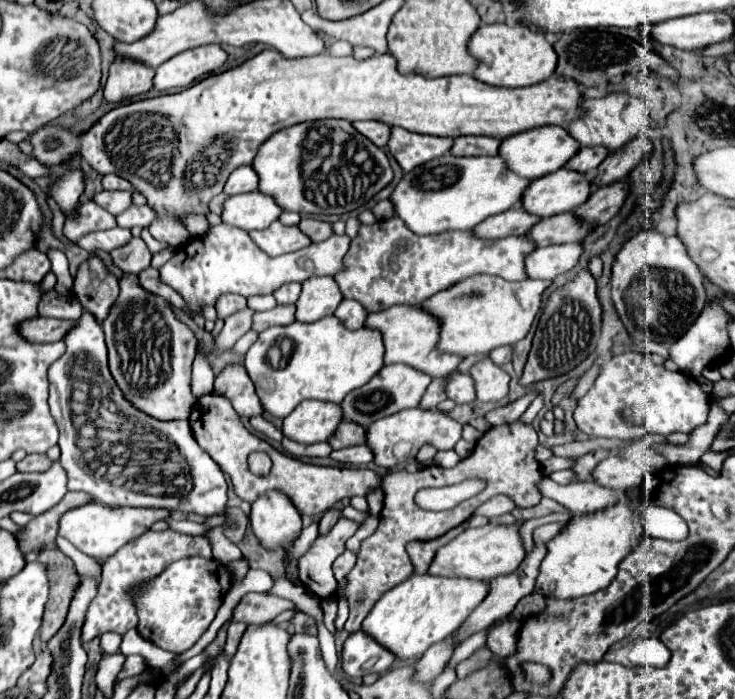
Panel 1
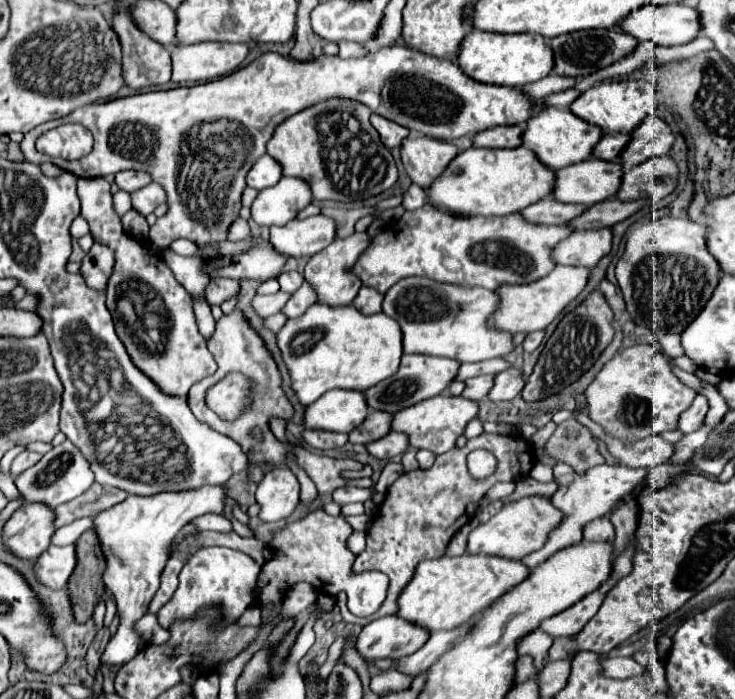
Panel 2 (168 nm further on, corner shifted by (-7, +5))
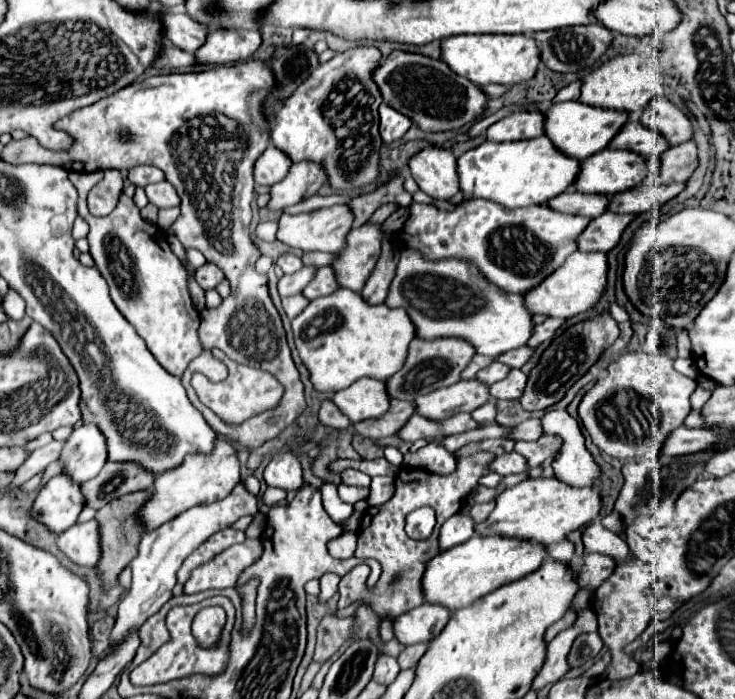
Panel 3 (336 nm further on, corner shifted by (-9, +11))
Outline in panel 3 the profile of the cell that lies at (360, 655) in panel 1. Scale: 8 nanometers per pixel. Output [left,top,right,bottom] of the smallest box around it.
[394,603,450,645]

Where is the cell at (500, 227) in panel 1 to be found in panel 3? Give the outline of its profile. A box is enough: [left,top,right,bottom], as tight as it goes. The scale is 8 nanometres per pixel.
[548,191,610,217]

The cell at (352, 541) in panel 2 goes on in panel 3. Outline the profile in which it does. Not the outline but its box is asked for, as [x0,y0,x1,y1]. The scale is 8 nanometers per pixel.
[328,533,356,559]

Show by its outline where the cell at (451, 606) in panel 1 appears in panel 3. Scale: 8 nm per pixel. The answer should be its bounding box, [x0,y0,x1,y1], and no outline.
[422,535,548,611]

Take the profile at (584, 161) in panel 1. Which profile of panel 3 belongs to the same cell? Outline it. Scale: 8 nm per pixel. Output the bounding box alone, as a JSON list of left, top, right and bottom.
[608,121,670,155]

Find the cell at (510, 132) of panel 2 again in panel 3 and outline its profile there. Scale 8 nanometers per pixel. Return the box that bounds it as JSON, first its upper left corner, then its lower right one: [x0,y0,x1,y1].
[486,111,544,141]

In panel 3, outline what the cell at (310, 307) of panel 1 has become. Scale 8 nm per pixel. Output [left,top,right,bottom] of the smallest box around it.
[332,223,384,291]

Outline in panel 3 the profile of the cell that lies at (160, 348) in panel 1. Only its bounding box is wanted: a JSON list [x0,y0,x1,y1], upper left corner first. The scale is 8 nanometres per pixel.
[68,171,202,377]

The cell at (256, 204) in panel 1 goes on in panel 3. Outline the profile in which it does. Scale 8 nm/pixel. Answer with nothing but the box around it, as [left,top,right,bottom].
[268,161,328,211]

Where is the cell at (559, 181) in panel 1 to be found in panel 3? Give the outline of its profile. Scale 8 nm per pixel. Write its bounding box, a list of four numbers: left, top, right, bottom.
[576,149,648,197]

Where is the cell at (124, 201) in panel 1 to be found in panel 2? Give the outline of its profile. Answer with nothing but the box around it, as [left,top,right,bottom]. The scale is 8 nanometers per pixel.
[130,183,166,215]

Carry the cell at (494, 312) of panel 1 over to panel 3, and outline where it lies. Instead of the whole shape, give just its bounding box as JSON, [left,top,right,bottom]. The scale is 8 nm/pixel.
[524,251,608,319]

